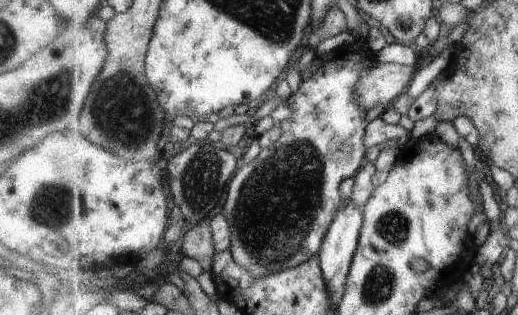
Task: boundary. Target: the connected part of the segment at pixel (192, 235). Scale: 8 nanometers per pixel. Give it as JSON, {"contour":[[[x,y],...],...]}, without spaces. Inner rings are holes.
{"contour":[[[209,223],[189,227],[181,243],[182,254],[185,257],[197,259],[204,268],[206,274],[212,273],[215,253],[214,234]]]}

